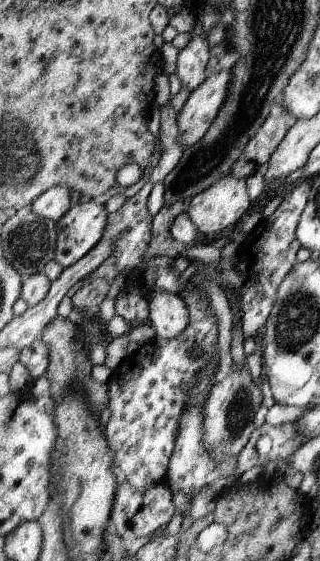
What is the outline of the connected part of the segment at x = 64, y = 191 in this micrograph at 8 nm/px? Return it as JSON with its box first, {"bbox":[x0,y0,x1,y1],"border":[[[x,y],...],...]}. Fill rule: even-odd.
{"bbox":[33,185,74,220],"border":[[[62,185],[53,187],[33,204],[33,210],[40,216],[49,220],[60,220],[74,207],[72,190]]]}

